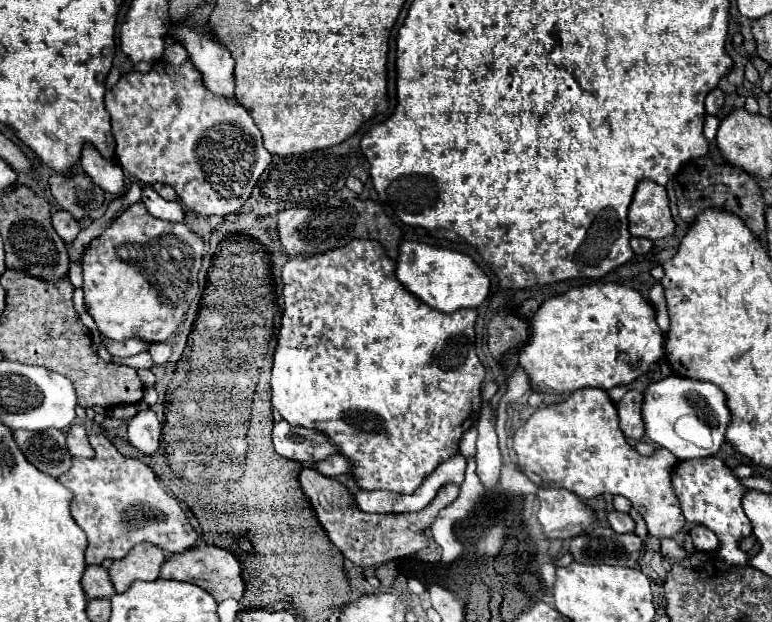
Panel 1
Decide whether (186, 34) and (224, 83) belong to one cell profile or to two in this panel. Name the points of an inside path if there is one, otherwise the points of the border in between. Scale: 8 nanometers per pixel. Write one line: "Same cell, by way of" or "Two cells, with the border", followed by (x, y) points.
Same cell, by way of (223, 83)

